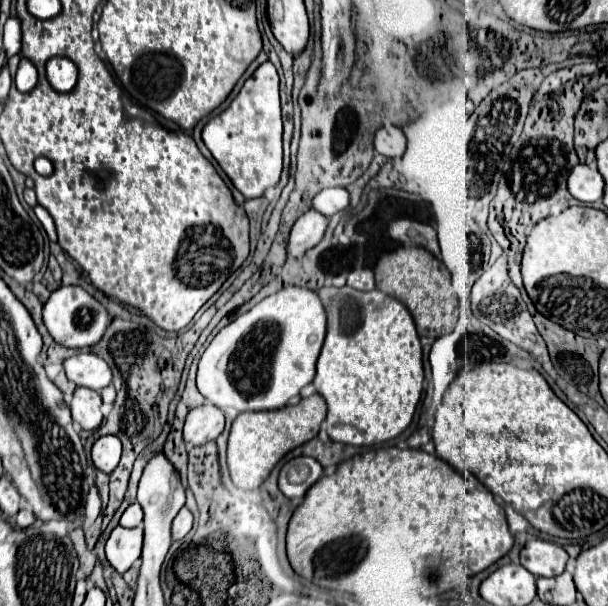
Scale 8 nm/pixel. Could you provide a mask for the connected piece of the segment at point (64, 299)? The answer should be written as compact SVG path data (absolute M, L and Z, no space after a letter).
M60 287L56 289L44 305L44 325L58 345L70 349L82 349L96 345L110 325L110 315L100 301L96 301L82 287Z

